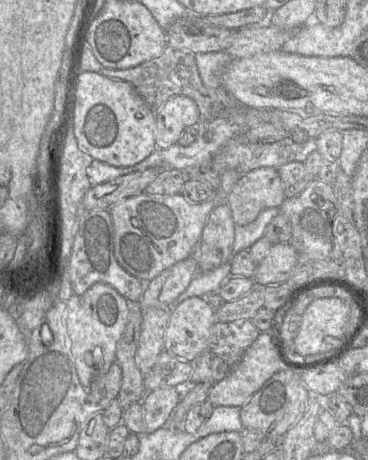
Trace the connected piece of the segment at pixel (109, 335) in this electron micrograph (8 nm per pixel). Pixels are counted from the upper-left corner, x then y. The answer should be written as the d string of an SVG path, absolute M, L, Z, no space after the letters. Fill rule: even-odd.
M102 282L95 283L82 295L73 294L66 301L66 333L83 387L89 387L93 377L105 374L116 360L117 342L125 331L128 316L129 301L115 288Z

